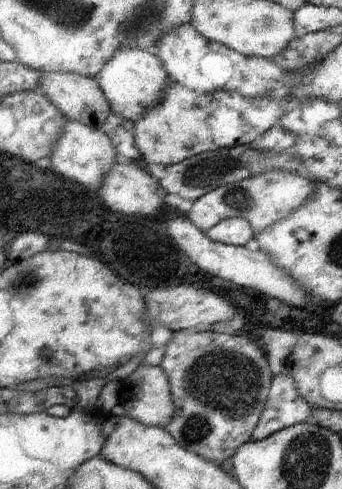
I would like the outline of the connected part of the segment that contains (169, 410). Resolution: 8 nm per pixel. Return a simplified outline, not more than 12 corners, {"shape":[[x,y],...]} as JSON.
{"shape":[[160,366],[120,382],[120,404],[146,426],[166,427],[174,401]]}

